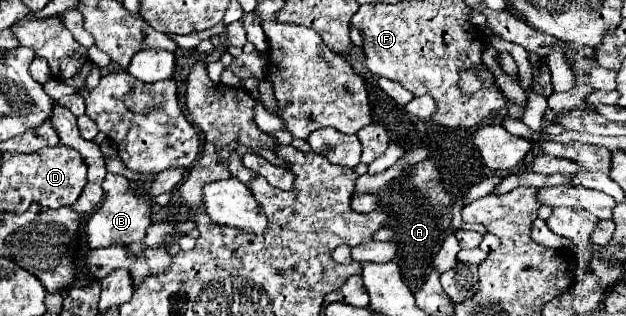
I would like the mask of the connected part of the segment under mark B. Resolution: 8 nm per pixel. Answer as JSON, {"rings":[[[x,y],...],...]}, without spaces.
{"rings":[[[107,173],[102,184],[104,202],[86,222],[86,242],[90,248],[108,248],[112,244],[132,244],[146,238],[146,228],[150,226],[150,200],[144,194],[138,194],[136,188],[120,174]]]}

